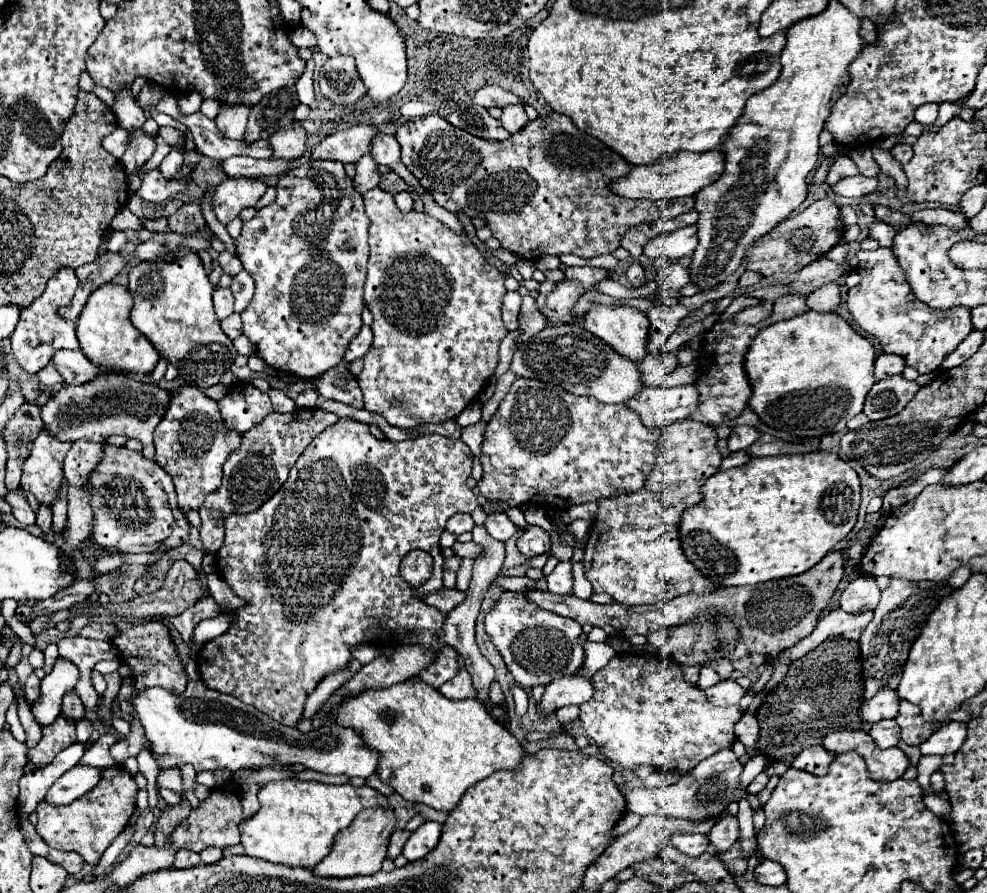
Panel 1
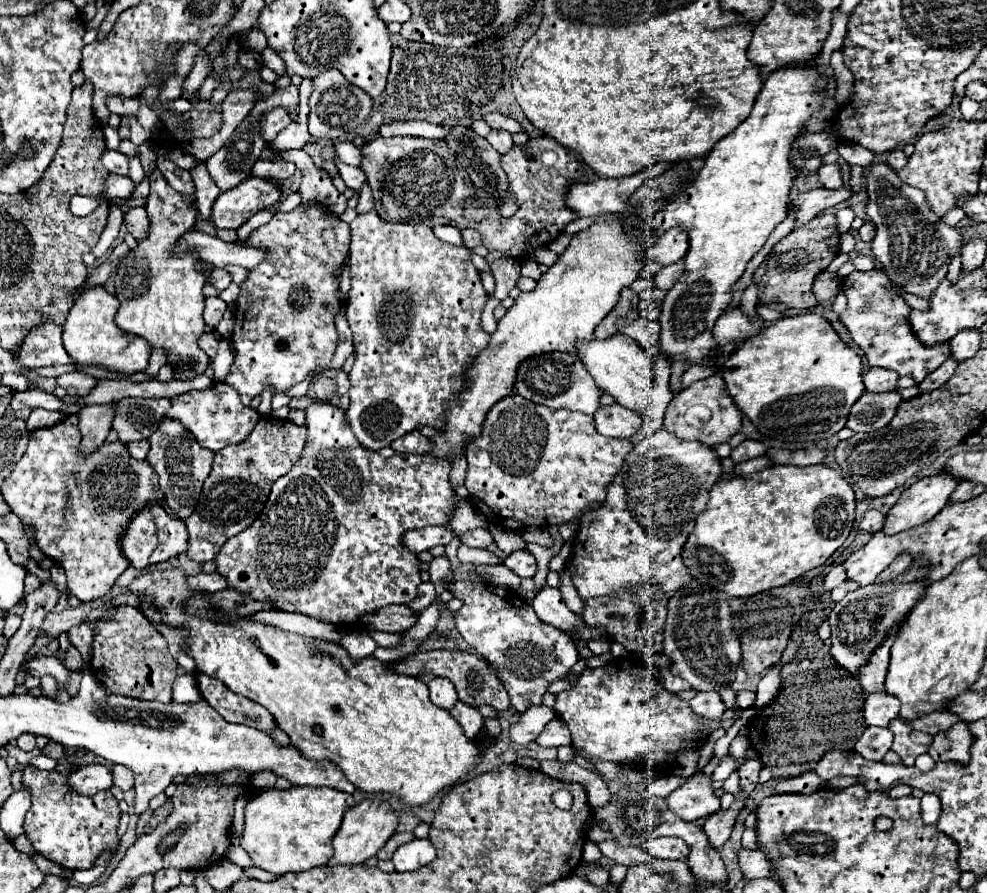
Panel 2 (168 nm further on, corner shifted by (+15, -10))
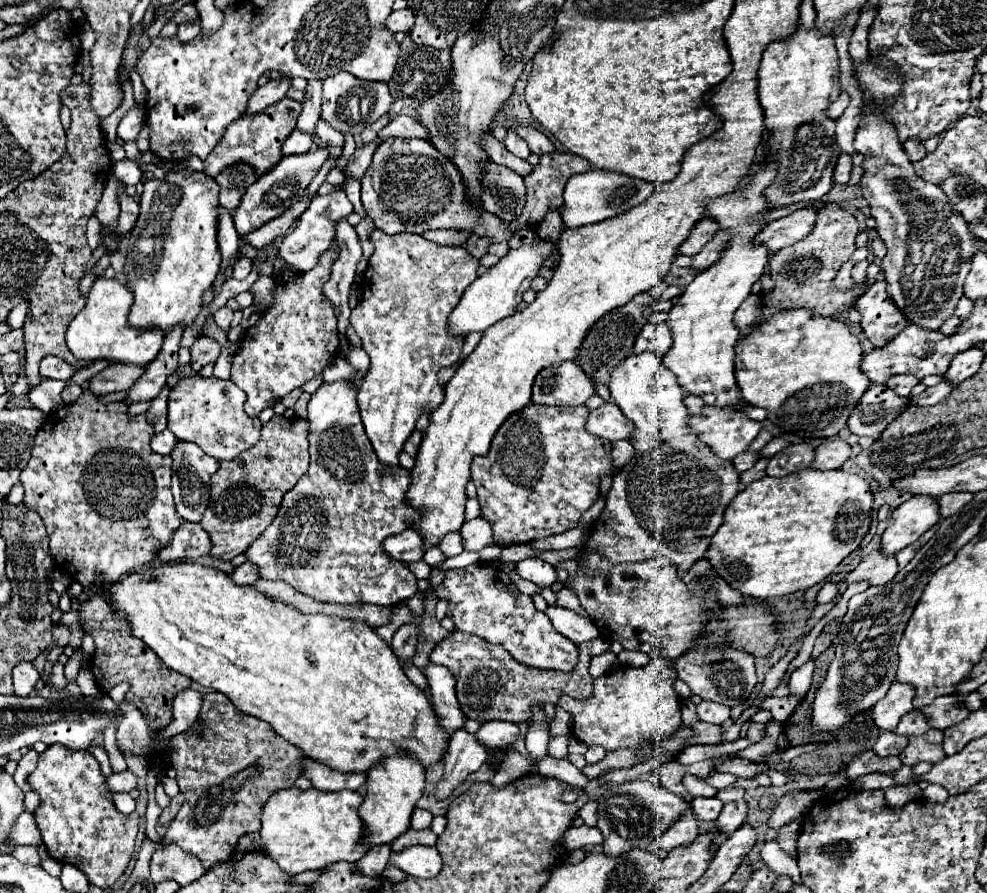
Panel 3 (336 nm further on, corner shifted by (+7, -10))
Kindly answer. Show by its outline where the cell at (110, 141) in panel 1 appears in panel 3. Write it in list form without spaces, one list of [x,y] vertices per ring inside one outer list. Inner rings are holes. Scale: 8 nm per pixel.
[[[122,159],[118,163],[114,163],[114,175],[118,177],[118,181],[122,181],[124,185],[138,185],[142,179],[142,171],[138,169],[138,165],[130,159]]]

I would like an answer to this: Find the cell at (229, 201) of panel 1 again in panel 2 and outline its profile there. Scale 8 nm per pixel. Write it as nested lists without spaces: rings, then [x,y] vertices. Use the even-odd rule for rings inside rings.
[[[248,177],[240,187],[218,195],[212,207],[212,223],[216,229],[238,229],[256,211],[272,207],[278,199],[280,187],[274,181]]]

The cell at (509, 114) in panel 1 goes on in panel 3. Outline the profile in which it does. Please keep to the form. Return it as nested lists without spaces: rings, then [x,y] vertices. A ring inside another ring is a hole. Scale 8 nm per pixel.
[[[508,131],[508,135],[506,135],[506,149],[510,151],[510,153],[514,153],[516,157],[520,157],[520,159],[528,159],[530,157],[530,147],[526,145],[526,141],[516,133],[516,131]]]

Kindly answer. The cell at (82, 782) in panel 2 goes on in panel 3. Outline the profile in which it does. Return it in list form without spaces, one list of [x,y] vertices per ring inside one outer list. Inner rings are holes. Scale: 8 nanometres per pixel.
[[[132,771],[114,773],[112,777],[106,779],[106,783],[112,793],[128,793],[128,791],[136,789],[136,775]]]

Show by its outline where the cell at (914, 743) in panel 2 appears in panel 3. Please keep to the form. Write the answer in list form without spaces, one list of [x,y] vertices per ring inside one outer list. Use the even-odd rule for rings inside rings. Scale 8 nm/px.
[[[930,729],[928,733],[920,735],[920,737],[910,737],[908,747],[900,753],[900,761],[902,765],[914,767],[922,761],[926,763],[938,763],[940,759],[944,759],[944,749],[942,749],[942,731]]]

